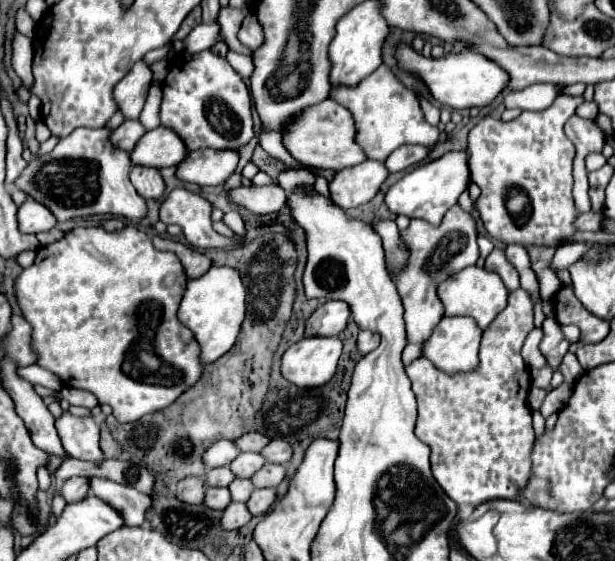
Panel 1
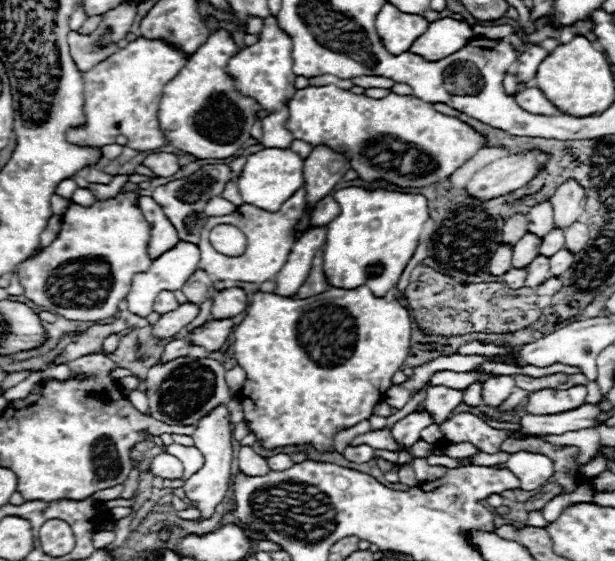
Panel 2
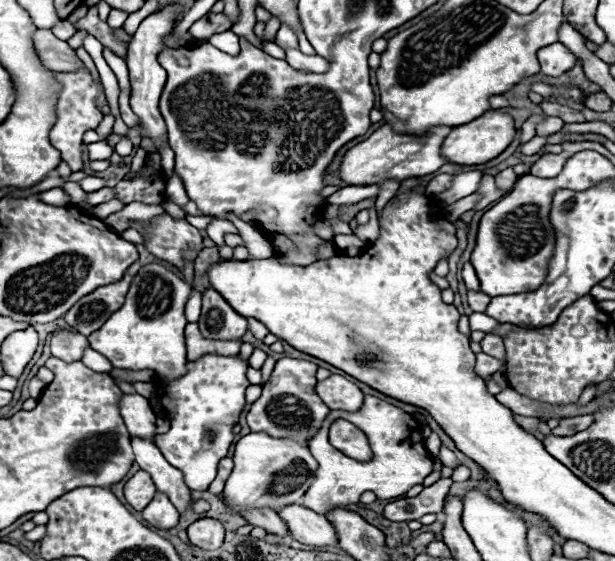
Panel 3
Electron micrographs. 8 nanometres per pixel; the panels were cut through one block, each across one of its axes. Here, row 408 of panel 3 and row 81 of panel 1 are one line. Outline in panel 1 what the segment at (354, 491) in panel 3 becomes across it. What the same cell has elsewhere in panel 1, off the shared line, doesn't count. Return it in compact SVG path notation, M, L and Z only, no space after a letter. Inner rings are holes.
M380 66L354 88L344 84L332 86L330 96L352 112L356 124L356 144L360 144L366 150L364 154L372 160L386 160L402 144L412 142L434 146L438 140L440 130L424 120L416 94L408 90L388 66Z

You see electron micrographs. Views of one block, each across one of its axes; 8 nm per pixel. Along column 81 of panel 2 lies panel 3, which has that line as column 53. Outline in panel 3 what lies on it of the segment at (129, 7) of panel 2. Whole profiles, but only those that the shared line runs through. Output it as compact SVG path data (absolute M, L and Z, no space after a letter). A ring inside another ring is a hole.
M36 30L34 44L40 60L46 68L54 72L76 72L84 68L84 62L76 56L76 50L68 46L68 42L58 40L52 30Z

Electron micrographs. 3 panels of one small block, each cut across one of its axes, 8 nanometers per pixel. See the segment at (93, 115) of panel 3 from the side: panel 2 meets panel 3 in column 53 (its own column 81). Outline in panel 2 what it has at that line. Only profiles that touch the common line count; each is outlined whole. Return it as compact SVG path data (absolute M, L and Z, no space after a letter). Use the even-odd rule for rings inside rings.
M138 38L84 72L86 122L80 128L72 128L72 142L80 146L106 146L114 144L116 136L124 134L128 138L126 146L138 152L164 146L166 138L158 126L158 104L164 86L184 68L186 62L188 56L166 42Z

